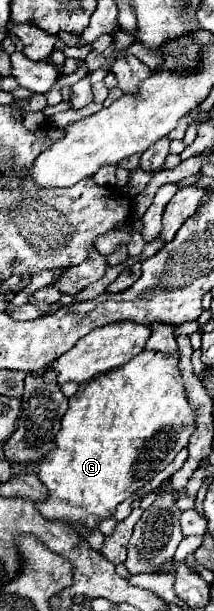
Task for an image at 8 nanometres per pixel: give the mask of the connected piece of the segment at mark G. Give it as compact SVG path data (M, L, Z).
M142 351L128 363L100 373L86 385L80 385L78 393L70 397L68 411L62 417L62 427L54 437L54 451L40 461L40 481L48 489L48 499L34 503L36 509L48 521L64 521L66 525L82 523L86 531L98 529L98 525L112 517L118 503L132 497L134 491L144 487L156 473L170 465L180 449L188 445L194 431L194 409L190 407L178 369L178 353L164 357L156 351Z

